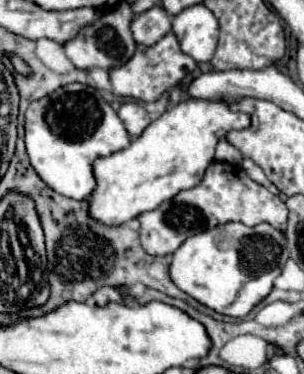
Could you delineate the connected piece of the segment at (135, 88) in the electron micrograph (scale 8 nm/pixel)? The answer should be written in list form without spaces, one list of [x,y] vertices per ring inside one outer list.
[[[167,33],[153,47],[137,45],[137,51],[135,51],[133,59],[129,63],[125,63],[123,67],[119,67],[119,69],[111,69],[109,75],[111,75],[115,95],[133,97],[137,101],[155,101],[163,93],[167,93],[169,89],[173,89],[175,85],[179,85],[187,77],[191,77],[195,67],[197,67],[197,63],[179,49],[177,37],[173,33]]]

